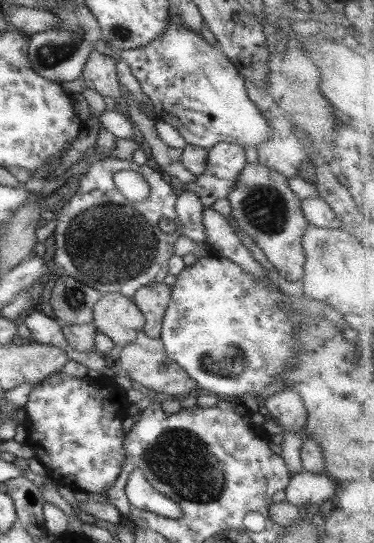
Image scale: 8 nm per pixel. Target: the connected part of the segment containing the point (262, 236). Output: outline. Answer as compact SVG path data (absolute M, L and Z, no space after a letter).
M247 162L226 198L239 228L253 239L286 281L298 282L303 278L306 256L302 238L309 223L302 210L302 199L289 188L287 180L269 166Z

